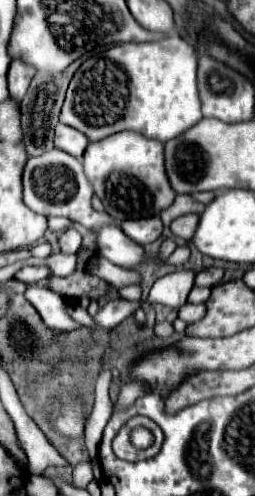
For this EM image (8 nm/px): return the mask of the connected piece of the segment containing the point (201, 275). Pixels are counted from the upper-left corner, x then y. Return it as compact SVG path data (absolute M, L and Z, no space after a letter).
M205 268L205 270L202 270L196 275L194 285L199 287L213 287L220 283L223 275L224 270L222 268Z

